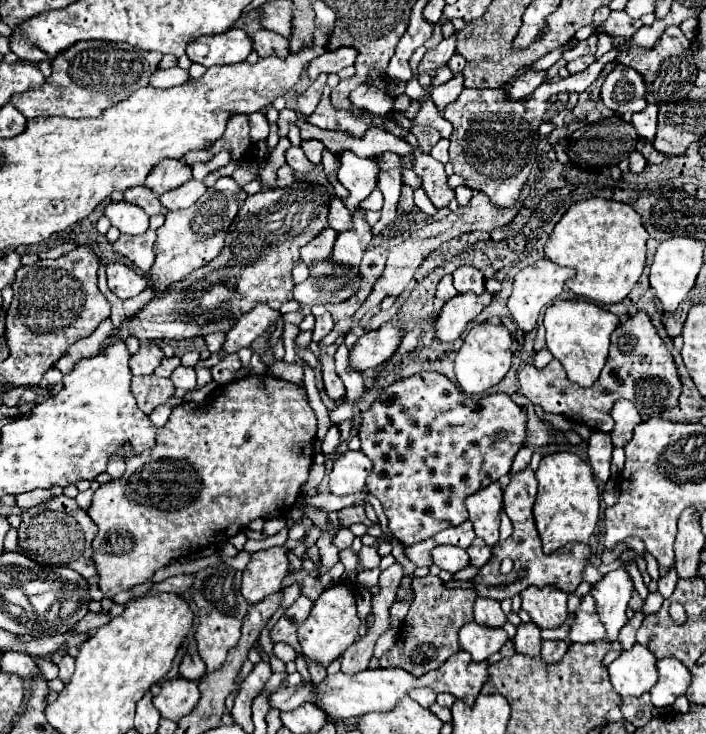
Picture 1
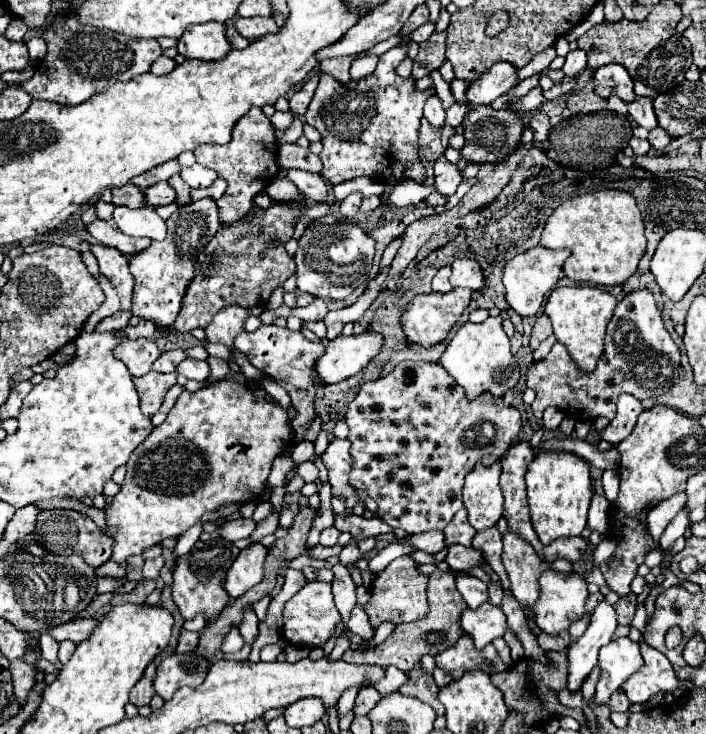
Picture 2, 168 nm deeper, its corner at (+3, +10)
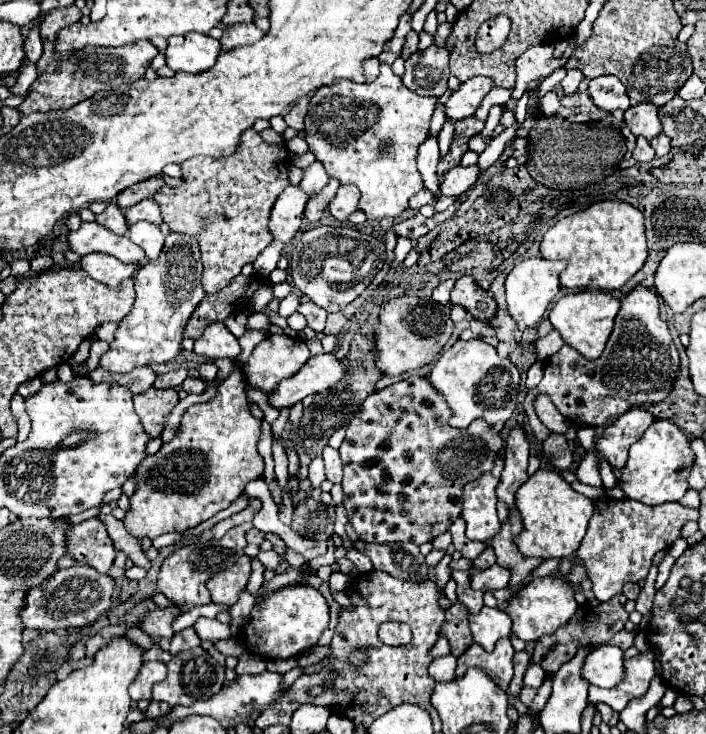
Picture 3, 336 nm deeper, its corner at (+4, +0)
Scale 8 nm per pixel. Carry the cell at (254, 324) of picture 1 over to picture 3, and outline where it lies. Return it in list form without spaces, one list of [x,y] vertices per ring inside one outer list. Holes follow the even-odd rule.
[[[216,322],[216,324],[210,324],[204,330],[204,334],[196,340],[194,352],[198,356],[212,358],[212,360],[236,358],[240,352],[240,346],[238,346],[238,340],[234,338],[234,334],[222,322]]]

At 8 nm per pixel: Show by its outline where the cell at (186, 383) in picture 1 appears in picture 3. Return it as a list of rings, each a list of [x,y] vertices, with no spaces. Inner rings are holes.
[[[186,378],[182,386],[184,386],[184,390],[186,390],[188,394],[204,394],[204,392],[206,392],[206,382],[204,382],[204,380]]]

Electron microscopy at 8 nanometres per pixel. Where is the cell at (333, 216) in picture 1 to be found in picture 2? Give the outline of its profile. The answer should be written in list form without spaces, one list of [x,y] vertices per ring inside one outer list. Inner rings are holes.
[[[291,168],[287,170],[287,178],[291,178],[291,182],[299,188],[299,192],[309,200],[309,202],[323,202],[327,200],[327,182],[321,174],[313,174],[307,170],[297,170]]]

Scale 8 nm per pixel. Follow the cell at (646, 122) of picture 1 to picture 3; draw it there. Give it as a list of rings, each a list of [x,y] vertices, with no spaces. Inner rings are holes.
[[[636,104],[624,112],[626,126],[636,134],[652,140],[662,132],[662,124],[658,120],[658,108],[654,104]]]

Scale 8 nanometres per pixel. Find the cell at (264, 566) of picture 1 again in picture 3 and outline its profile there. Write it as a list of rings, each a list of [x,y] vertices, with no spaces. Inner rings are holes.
[[[240,556],[230,568],[218,572],[218,576],[210,578],[208,590],[212,602],[232,606],[238,600],[238,594],[246,588],[250,578],[250,558]]]

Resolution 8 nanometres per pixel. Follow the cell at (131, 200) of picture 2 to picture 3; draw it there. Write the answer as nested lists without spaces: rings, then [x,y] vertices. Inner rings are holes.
[[[108,204],[108,208],[96,216],[96,222],[102,224],[104,228],[110,228],[110,232],[114,232],[114,234],[126,234],[126,230],[128,230],[126,218],[116,204]]]

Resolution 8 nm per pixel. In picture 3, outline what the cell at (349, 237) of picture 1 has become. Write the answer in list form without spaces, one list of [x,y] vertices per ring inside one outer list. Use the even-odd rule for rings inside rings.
[[[344,184],[338,188],[334,200],[330,202],[328,212],[336,218],[336,220],[348,220],[348,216],[356,210],[358,206],[358,188],[354,188],[354,184]]]

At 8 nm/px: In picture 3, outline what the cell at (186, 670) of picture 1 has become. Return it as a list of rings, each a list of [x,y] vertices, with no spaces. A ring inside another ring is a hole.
[[[184,628],[182,632],[176,632],[172,642],[170,642],[170,654],[176,656],[178,652],[184,652],[184,650],[190,650],[190,648],[196,648],[200,646],[200,638],[196,634],[194,628]]]

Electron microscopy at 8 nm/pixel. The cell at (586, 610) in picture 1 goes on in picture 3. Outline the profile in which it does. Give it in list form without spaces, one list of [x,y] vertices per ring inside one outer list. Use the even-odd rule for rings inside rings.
[[[556,576],[536,578],[528,586],[520,590],[520,594],[512,596],[506,606],[506,614],[512,620],[512,634],[524,642],[536,642],[544,634],[552,634],[556,628],[564,626],[576,612],[578,604],[574,600],[574,590]]]

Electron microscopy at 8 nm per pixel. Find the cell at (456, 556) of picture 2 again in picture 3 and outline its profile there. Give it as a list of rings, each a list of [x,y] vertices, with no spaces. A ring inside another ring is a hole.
[[[494,564],[494,566],[486,568],[486,570],[472,568],[470,574],[472,574],[472,588],[474,590],[482,590],[482,592],[506,588],[508,582],[510,582],[510,570],[502,568],[498,564]]]

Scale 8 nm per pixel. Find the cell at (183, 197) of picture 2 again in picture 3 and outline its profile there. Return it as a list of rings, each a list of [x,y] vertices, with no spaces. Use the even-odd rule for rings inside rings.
[[[246,130],[242,134],[242,144],[238,146],[236,154],[230,158],[190,158],[182,166],[182,184],[172,188],[164,184],[154,192],[154,200],[158,202],[162,210],[164,222],[170,226],[172,232],[182,232],[196,236],[202,252],[202,264],[204,264],[204,292],[206,294],[216,294],[224,286],[232,282],[242,270],[244,264],[252,264],[256,256],[272,242],[270,230],[268,230],[268,220],[270,220],[270,210],[276,202],[276,198],[282,194],[282,190],[290,184],[288,180],[288,170],[290,170],[290,154],[284,144],[270,144],[262,140],[262,136],[256,130]]]

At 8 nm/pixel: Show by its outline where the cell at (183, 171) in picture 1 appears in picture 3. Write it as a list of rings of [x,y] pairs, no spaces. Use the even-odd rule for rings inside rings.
[[[158,176],[156,178],[150,178],[150,180],[142,180],[142,184],[134,184],[134,186],[126,188],[126,192],[120,192],[114,198],[114,202],[118,204],[118,208],[126,210],[126,208],[134,206],[136,202],[140,202],[144,198],[150,198],[162,184],[164,184],[164,180],[158,178]]]

